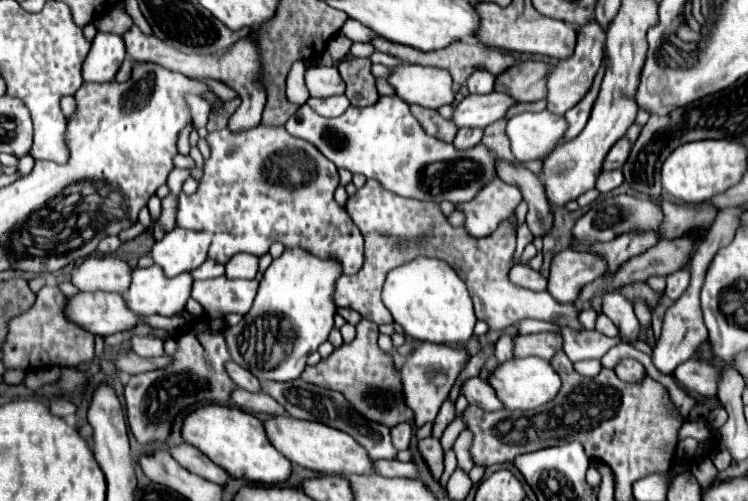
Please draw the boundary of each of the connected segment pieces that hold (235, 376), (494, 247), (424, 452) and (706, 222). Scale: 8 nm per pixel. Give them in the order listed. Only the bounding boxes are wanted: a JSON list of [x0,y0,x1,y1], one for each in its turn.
[[226,360,260,392],[334,180,582,332],[418,438,444,480],[662,200,718,238]]

